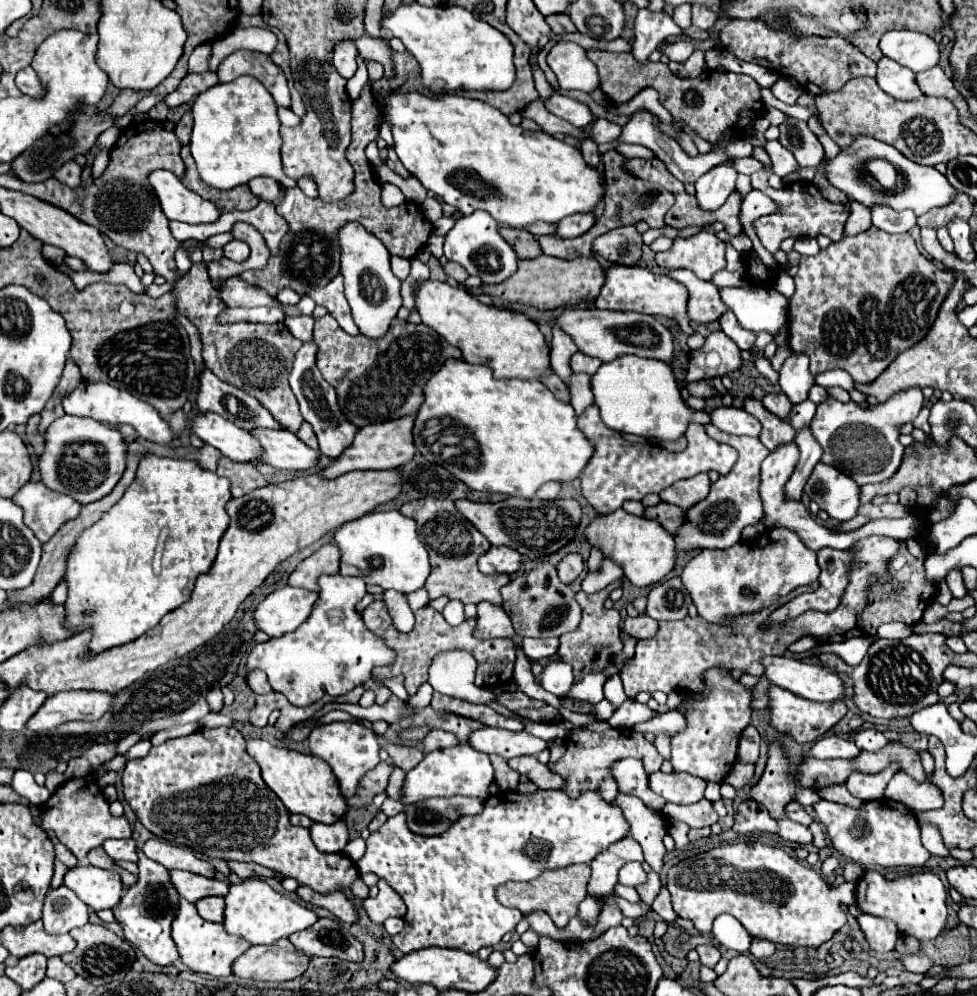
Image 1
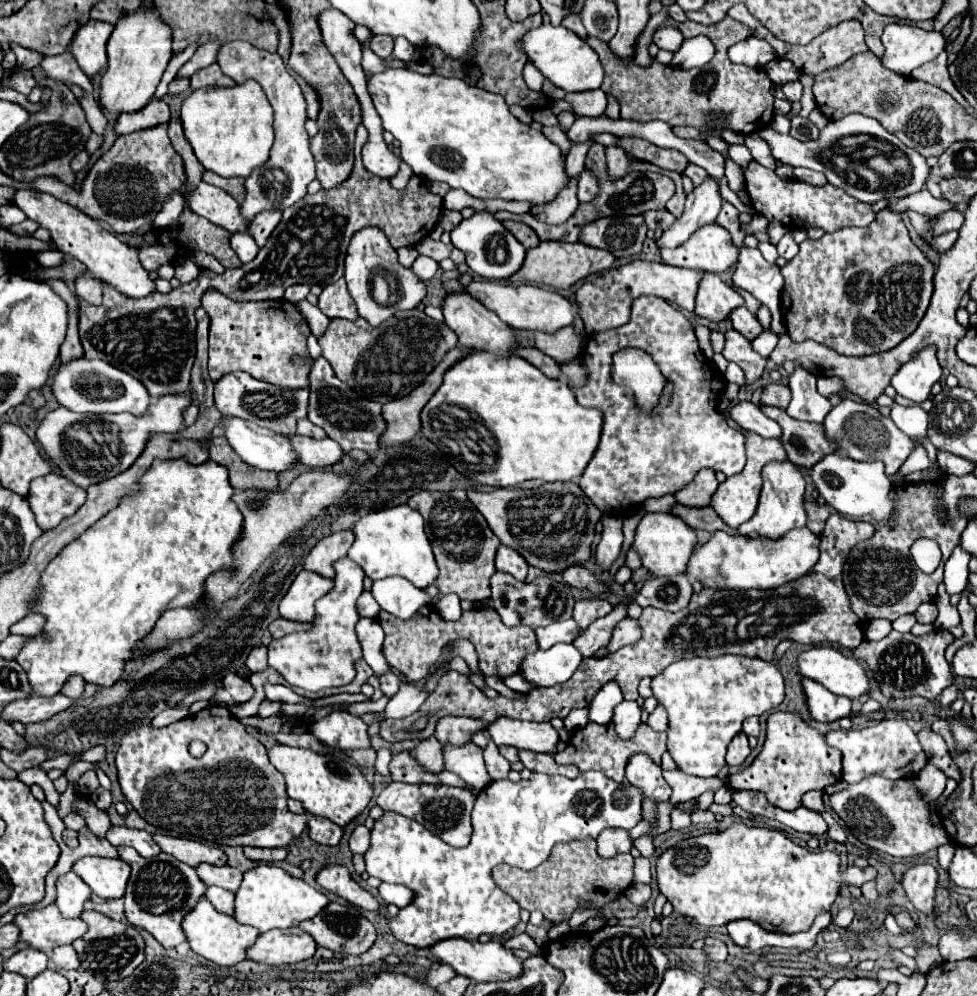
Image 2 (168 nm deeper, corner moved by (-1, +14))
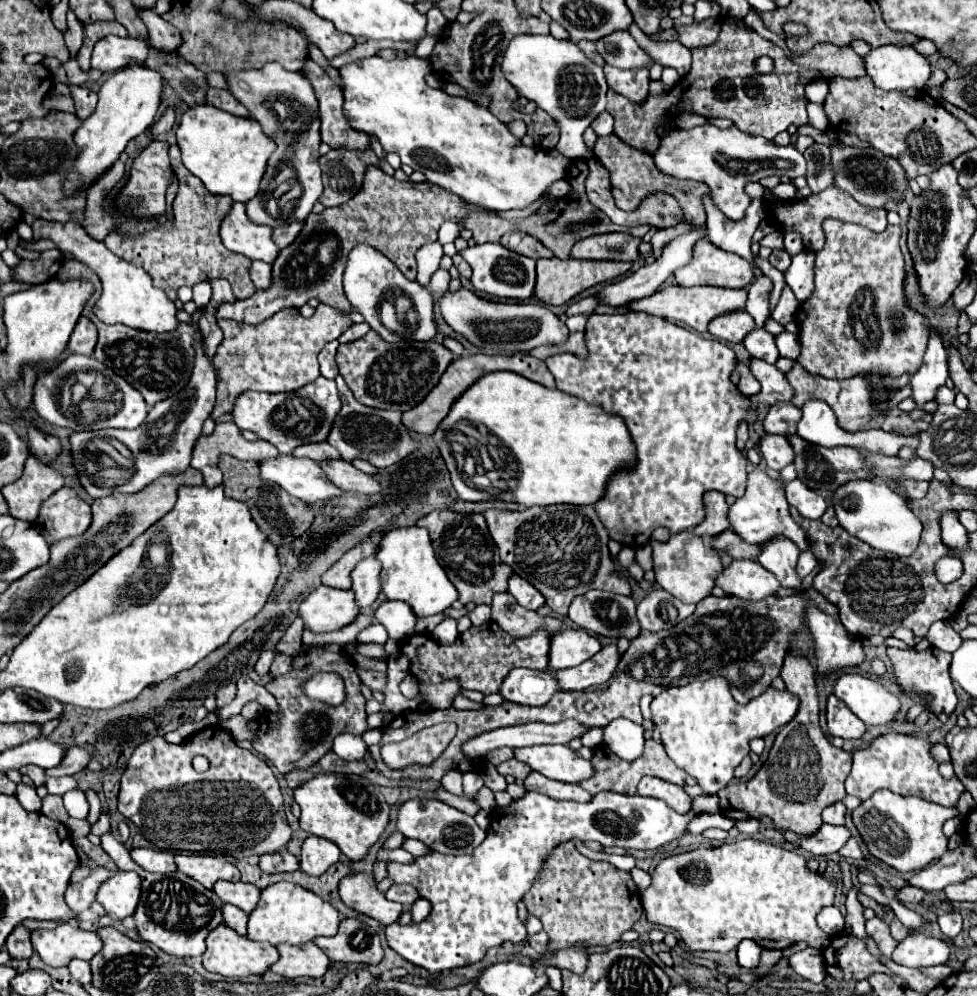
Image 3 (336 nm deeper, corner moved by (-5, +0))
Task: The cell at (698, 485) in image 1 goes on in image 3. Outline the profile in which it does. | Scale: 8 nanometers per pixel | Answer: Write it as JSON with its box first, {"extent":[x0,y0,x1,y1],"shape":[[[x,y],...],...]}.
{"extent":[694,492,730,536],"shape":[[[706,492],[704,494],[704,506],[706,506],[706,518],[700,526],[694,528],[696,536],[714,536],[722,534],[724,530],[730,528],[728,522],[728,504],[724,494],[720,492]]]}

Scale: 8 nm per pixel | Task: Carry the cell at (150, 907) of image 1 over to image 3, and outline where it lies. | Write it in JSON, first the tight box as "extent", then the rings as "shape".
{"extent":[100,832,224,958],"shape":[[[112,832],[100,836],[100,846],[110,854],[120,870],[134,870],[142,878],[142,896],[134,914],[140,938],[178,958],[202,956],[206,950],[208,932],[222,924],[224,902],[220,902],[220,898],[212,890],[200,886],[200,882],[188,878],[186,874],[152,874],[142,870],[140,866],[136,866],[136,862],[132,862],[128,848],[118,842]]]}

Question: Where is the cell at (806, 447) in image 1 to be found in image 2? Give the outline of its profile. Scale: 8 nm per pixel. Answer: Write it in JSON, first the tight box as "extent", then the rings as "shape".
{"extent":[786,362,826,424],"shape":[[[794,362],[794,372],[788,378],[792,390],[792,400],[786,412],[796,420],[806,420],[822,424],[826,416],[826,398],[816,390],[816,376],[810,374],[804,366]]]}

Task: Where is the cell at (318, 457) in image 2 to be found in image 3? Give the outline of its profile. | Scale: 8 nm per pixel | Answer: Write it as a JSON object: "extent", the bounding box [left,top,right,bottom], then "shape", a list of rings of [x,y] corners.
{"extent":[322,460,380,494],"shape":[[[334,460],[334,462],[322,462],[322,470],[328,474],[330,482],[334,482],[344,492],[358,492],[358,494],[378,494],[380,482],[374,476],[368,476],[360,470],[356,470],[346,460]]]}

